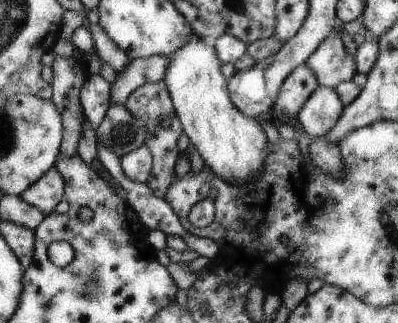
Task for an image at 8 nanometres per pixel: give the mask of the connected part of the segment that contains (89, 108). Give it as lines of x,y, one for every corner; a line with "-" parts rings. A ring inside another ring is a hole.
86,74
84,83
79,89
79,105
84,117
96,131
103,115
110,104
110,86
98,74

